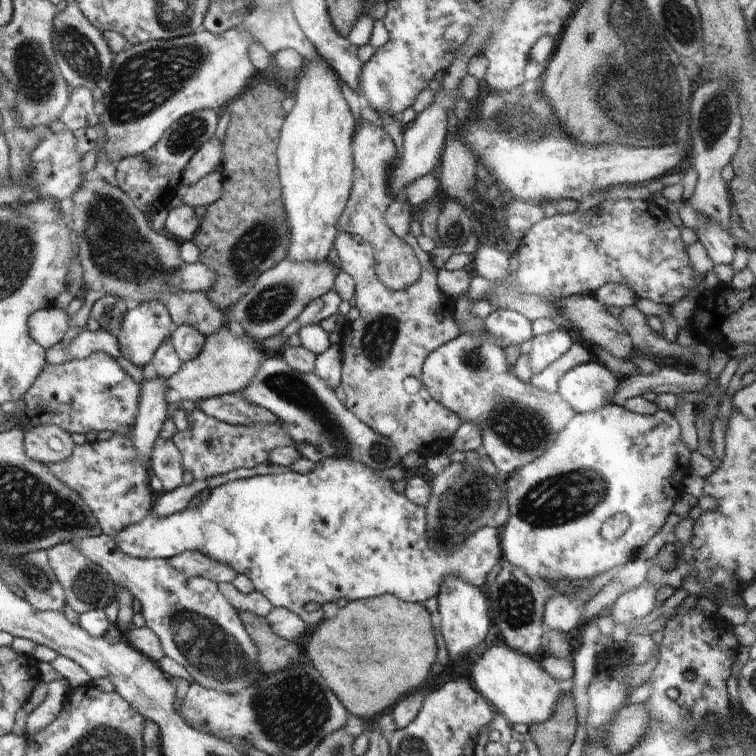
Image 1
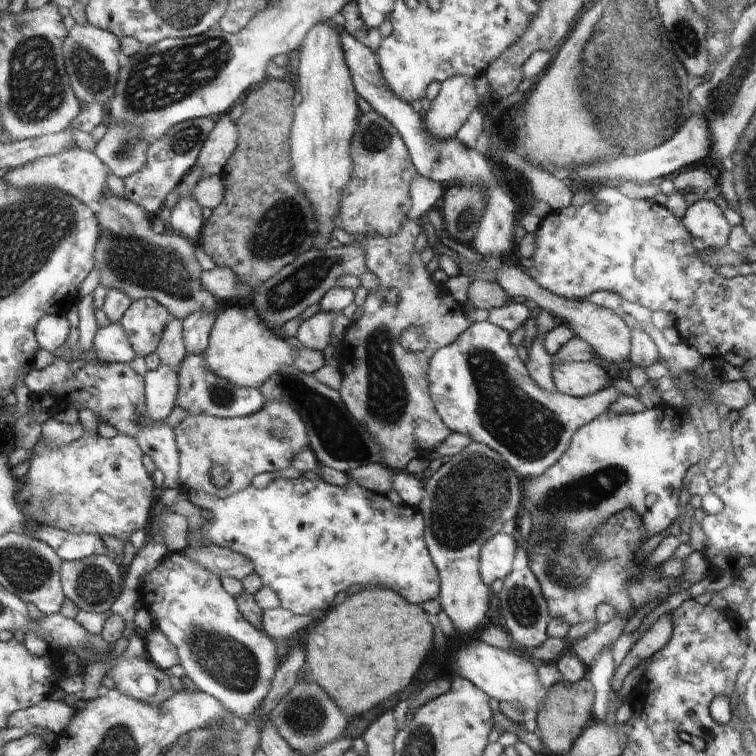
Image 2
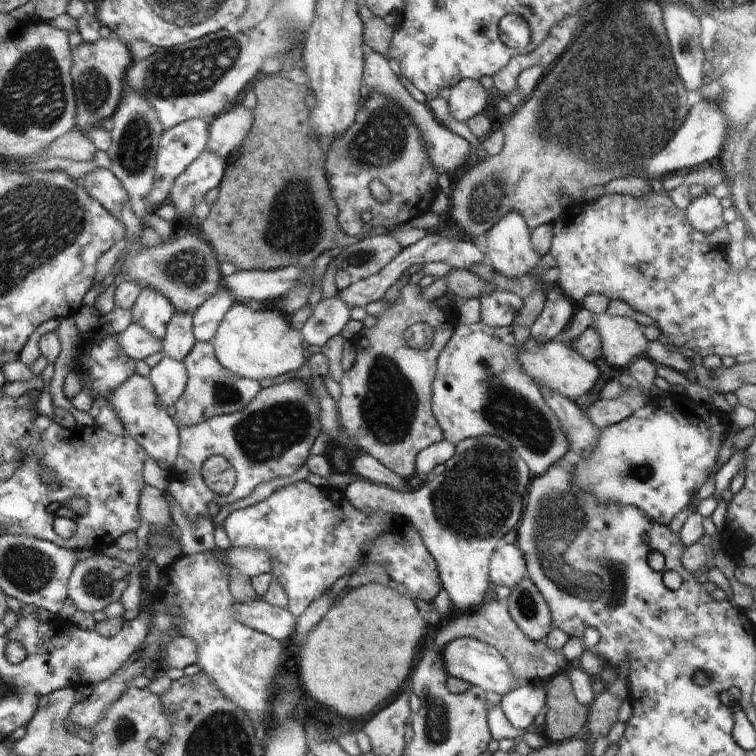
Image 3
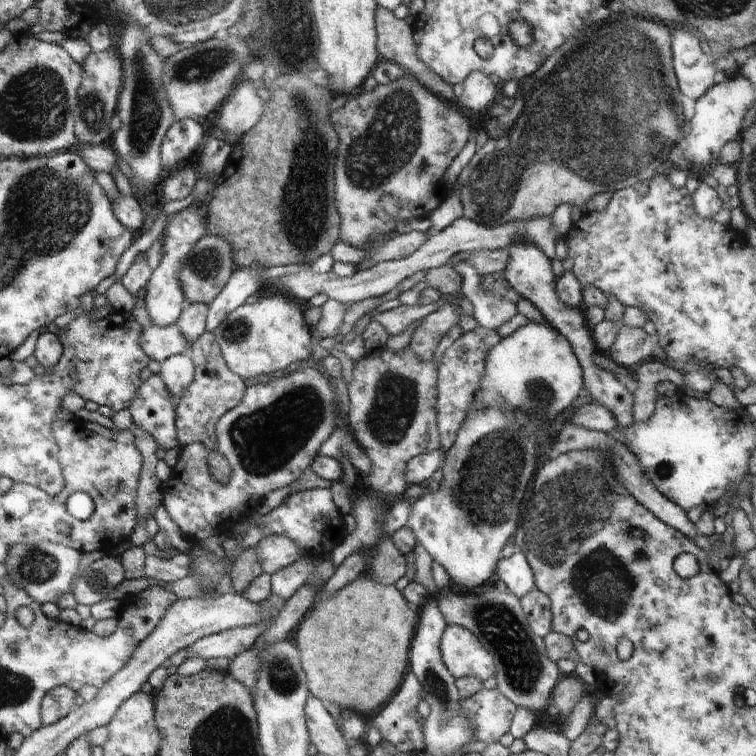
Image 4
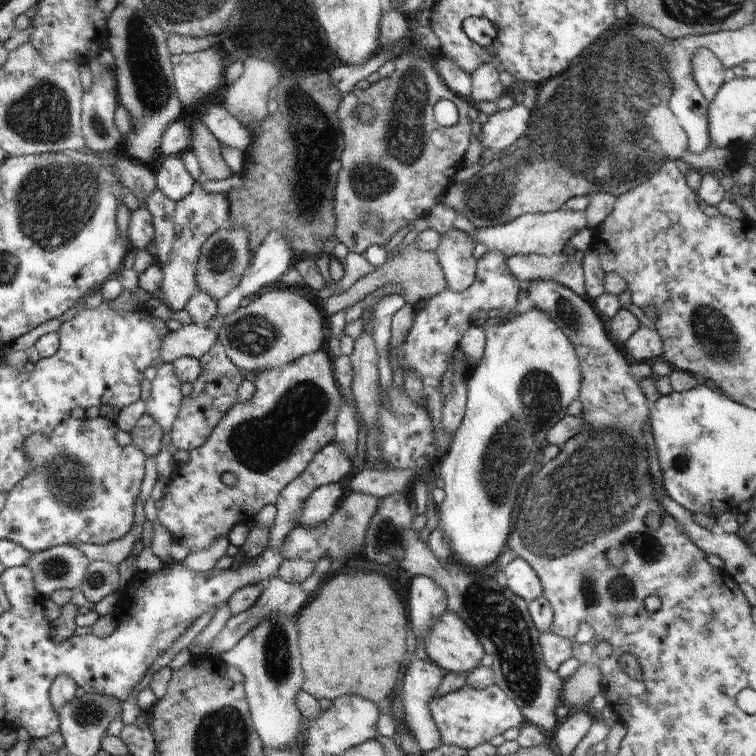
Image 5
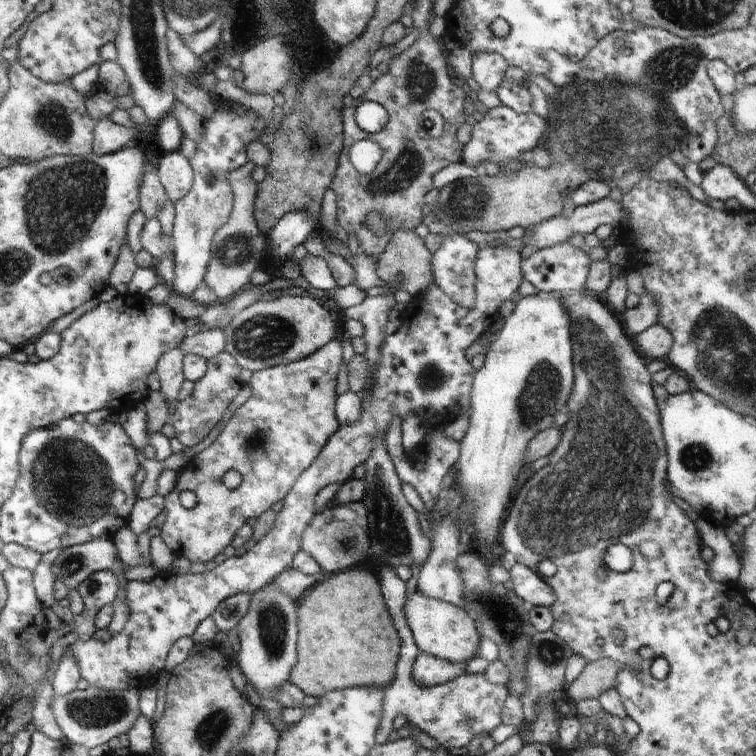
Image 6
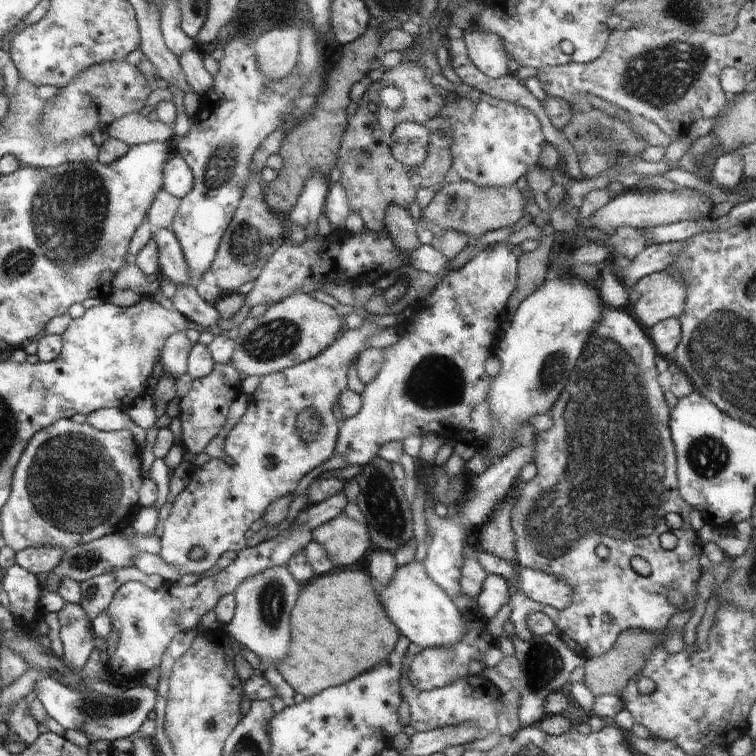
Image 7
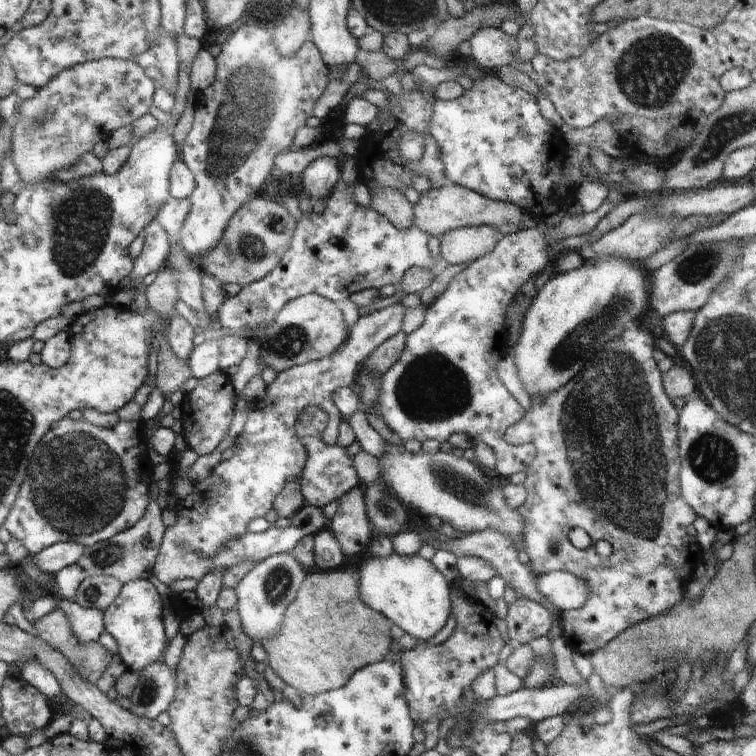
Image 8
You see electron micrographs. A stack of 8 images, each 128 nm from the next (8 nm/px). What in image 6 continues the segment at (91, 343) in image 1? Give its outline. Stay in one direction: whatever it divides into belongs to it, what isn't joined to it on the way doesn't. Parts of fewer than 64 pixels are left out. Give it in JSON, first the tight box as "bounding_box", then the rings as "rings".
{"bounding_box":[179,329,226,360],"rings":[[[209,329],[207,332],[200,331],[195,334],[189,332],[179,346],[184,350],[184,355],[197,354],[202,356],[202,358],[210,360],[216,354],[225,351],[225,344],[226,338],[224,338],[222,329]]]}

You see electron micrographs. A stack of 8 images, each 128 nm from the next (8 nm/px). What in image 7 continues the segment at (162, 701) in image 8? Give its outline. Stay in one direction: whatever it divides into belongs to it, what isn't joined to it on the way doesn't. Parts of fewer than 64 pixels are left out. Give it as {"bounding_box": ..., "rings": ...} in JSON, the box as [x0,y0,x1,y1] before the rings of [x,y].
{"bounding_box":[32,676,158,744],"rings":[[[40,676],[32,694],[42,702],[47,716],[58,721],[63,729],[82,730],[91,743],[96,740],[106,740],[111,744],[115,740],[132,736],[138,732],[140,726],[147,720],[148,714],[154,710],[158,695],[156,688],[139,684],[135,688],[126,688],[125,692],[119,694],[119,698],[105,698],[97,693],[95,693],[96,698],[86,698],[82,692],[66,688],[61,681],[49,676]]]}

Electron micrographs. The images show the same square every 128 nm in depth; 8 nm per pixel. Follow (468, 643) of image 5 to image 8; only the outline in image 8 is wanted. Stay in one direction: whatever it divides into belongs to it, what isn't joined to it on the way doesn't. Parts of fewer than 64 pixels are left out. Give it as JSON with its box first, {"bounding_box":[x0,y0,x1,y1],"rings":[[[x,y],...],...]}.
{"bounding_box":[355,551,452,640],"rings":[[[394,551],[386,558],[370,558],[362,562],[355,574],[360,574],[362,600],[388,616],[394,624],[414,636],[416,640],[428,640],[442,630],[452,613],[450,590],[452,585],[438,572],[438,568],[420,555],[404,556]]]}

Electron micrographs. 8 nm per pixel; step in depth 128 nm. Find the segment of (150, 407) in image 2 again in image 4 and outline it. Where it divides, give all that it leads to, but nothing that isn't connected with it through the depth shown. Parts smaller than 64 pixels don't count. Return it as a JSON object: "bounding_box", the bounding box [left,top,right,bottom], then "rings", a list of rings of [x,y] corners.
{"bounding_box":[159,354,194,398],"rings":[[[188,354],[166,358],[164,362],[161,362],[159,372],[166,388],[170,390],[170,394],[174,394],[175,398],[181,396],[184,390],[188,388],[194,378],[194,373],[194,362]]]}

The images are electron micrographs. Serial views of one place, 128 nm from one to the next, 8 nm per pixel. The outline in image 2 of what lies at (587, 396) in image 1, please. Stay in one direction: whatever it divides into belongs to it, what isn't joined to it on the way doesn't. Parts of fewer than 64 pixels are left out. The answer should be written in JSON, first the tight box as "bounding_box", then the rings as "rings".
{"bounding_box":[552,355,609,398],"rings":[[[552,355],[552,378],[558,391],[576,398],[587,397],[609,386],[604,368],[594,363],[556,360]]]}

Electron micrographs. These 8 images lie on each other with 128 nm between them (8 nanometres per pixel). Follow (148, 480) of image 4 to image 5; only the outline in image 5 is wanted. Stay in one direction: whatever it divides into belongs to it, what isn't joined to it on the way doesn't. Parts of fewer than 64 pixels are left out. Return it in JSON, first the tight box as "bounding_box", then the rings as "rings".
{"bounding_box":[129,414,165,458],"rings":[[[144,414],[136,420],[129,435],[132,438],[132,445],[138,447],[145,457],[154,458],[160,452],[165,431],[160,428],[152,416]]]}

